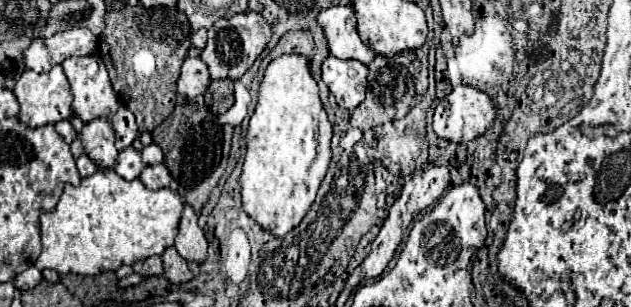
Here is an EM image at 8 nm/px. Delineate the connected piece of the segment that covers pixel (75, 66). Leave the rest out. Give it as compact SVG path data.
M96 55L68 57L62 67L74 95L72 109L82 121L92 121L94 117L112 119L120 107L120 97L110 85L102 59Z

